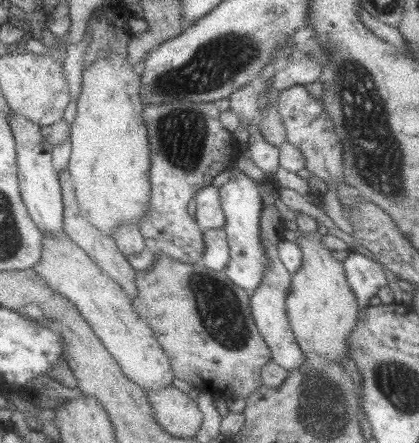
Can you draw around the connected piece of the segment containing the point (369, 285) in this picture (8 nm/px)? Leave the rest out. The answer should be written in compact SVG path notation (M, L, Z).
M351 251L343 262L348 284L356 295L359 308L369 305L372 296L388 284L382 266L359 252Z

